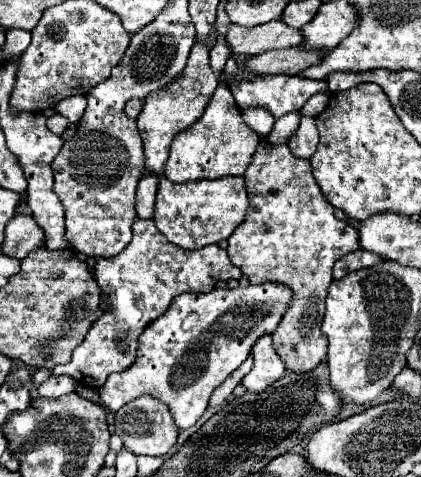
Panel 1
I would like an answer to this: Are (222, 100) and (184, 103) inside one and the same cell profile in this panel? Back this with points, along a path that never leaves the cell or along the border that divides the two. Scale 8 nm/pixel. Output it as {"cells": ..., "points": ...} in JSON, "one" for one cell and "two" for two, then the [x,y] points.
{"cells":"two","points":[[163,175],[174,136],[198,121],[198,118],[202,116],[208,102],[210,102],[214,92],[217,90],[219,83]]}

